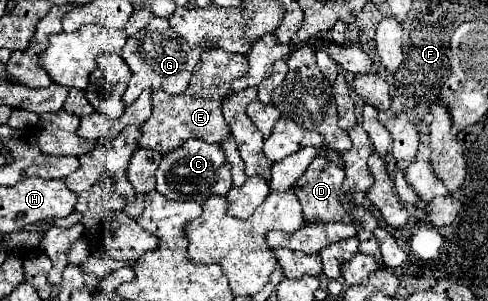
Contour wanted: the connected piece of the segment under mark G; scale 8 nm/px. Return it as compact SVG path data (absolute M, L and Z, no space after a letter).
M153 17L151 23L143 29L139 29L135 35L131 35L121 51L123 61L129 65L131 69L131 81L127 87L127 93L123 95L123 101L127 101L127 105L131 105L145 89L163 89L171 95L179 95L187 89L193 67L197 65L199 57L203 51L207 51L209 45L197 45L197 47L189 47L183 39L179 39L179 35L175 35L175 31L171 29L171 25L165 19Z

